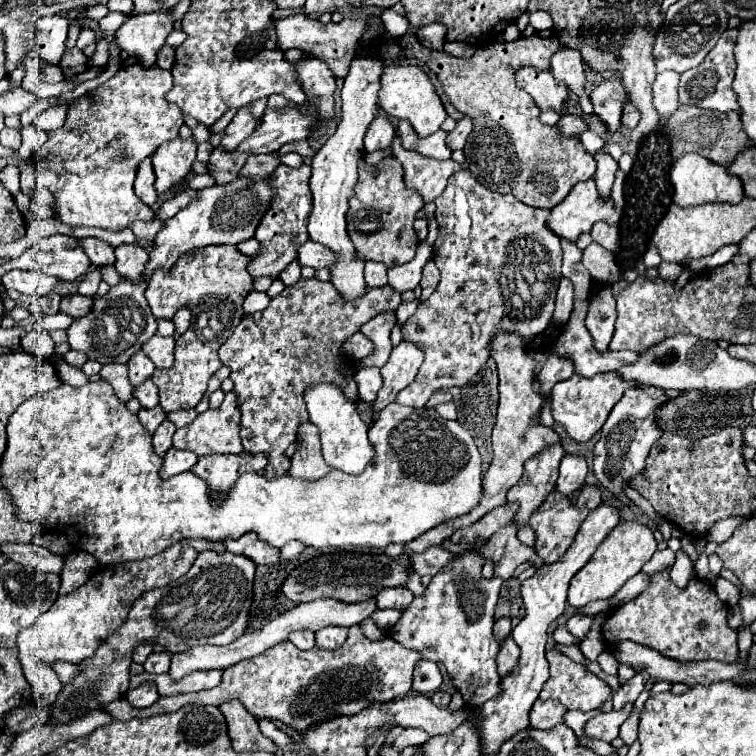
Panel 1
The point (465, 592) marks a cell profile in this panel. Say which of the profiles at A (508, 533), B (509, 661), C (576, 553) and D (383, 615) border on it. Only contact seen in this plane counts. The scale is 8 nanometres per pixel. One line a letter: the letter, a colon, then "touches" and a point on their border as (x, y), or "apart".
A: touches (482, 554)
B: touches (496, 660)
C: touches (495, 695)
D: touches (397, 620)

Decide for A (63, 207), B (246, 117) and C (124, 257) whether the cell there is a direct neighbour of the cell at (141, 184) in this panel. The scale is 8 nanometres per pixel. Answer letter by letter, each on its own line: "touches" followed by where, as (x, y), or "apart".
A: touches (133, 184)
B: apart
C: apart

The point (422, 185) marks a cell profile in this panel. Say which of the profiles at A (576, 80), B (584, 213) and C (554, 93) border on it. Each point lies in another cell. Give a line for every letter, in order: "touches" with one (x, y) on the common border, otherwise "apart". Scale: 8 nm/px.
A: apart
B: apart
C: apart

